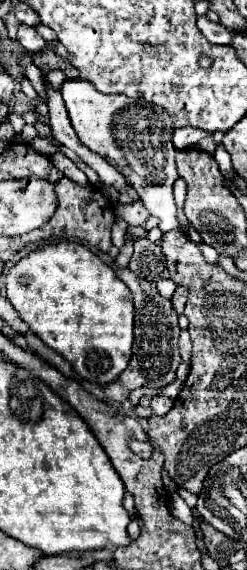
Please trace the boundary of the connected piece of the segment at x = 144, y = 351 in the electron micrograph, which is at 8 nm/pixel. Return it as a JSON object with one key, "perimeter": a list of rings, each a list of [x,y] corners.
{"perimeter":[[[117,270],[119,278],[127,284],[127,288],[133,294],[133,304],[135,304],[135,344],[133,344],[133,356],[127,366],[127,370],[119,376],[119,384],[127,390],[133,392],[137,388],[151,388],[151,390],[161,390],[169,386],[175,380],[175,370],[179,366],[179,348],[177,348],[177,338],[179,338],[179,324],[177,324],[177,314],[171,306],[171,300],[163,298],[157,294],[157,288],[149,284],[145,278],[135,276],[131,270]]]}

